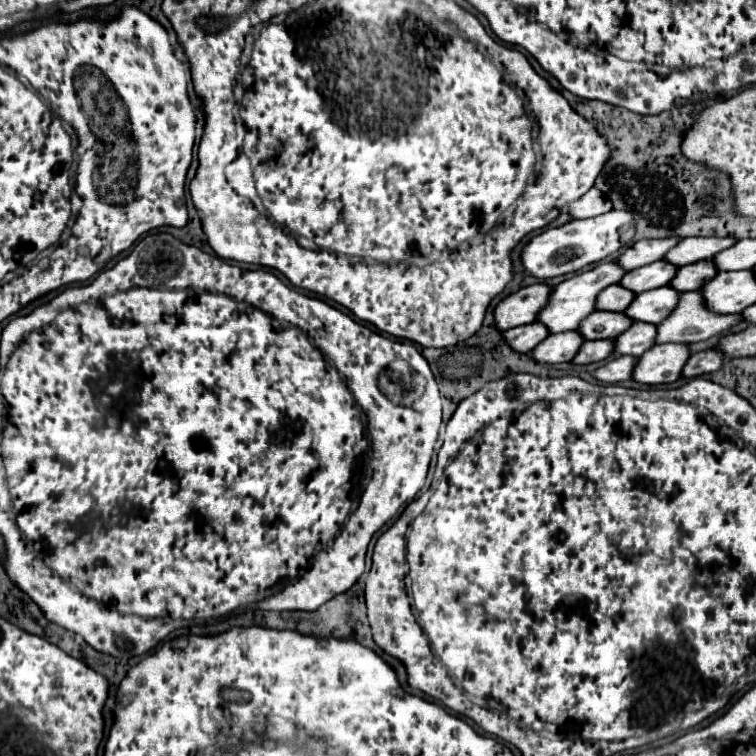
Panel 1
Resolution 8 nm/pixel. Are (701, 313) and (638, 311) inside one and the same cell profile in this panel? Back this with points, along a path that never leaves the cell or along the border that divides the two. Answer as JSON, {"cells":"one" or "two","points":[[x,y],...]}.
{"cells":"two","points":[[658,324],[664,321],[664,319],[667,319],[668,315],[672,314],[672,311],[676,310],[676,307],[680,302],[681,294]]}

